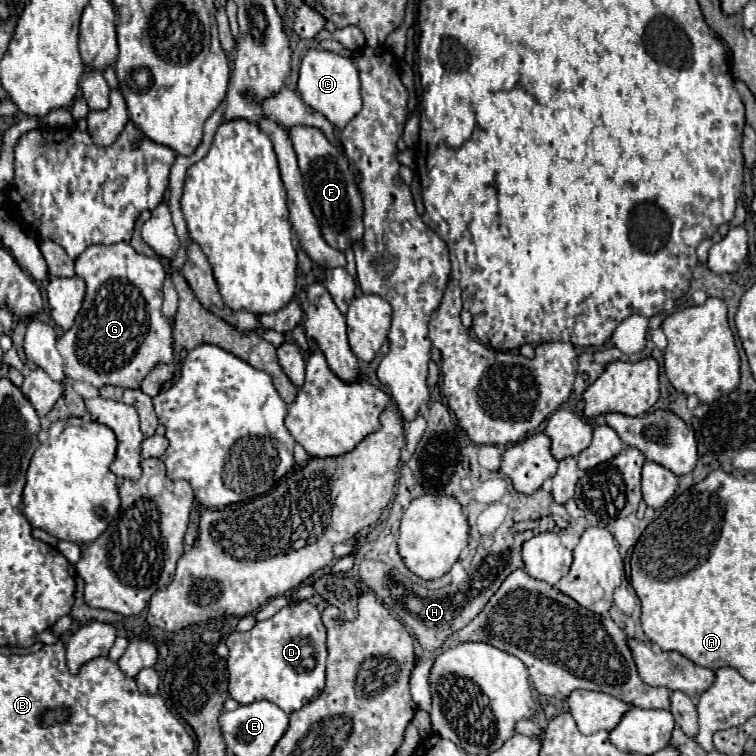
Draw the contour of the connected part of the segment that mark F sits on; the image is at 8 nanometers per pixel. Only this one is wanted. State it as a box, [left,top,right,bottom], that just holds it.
[289,126,365,252]

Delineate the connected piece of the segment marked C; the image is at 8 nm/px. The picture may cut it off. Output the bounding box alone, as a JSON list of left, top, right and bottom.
[299,48,361,130]

